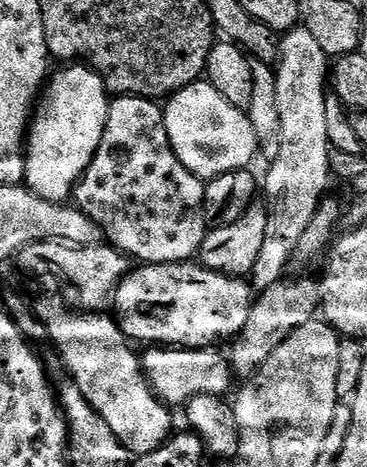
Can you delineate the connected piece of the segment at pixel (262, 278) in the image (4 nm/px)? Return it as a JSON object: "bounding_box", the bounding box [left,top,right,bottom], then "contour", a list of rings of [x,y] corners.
{"bounding_box":[250,25,332,291],"contour":[[[301,25],[283,34],[279,42],[275,86],[278,115],[282,120],[282,142],[278,155],[267,166],[268,174],[262,177],[262,193],[266,198],[268,219],[266,239],[262,242],[262,251],[250,274],[250,284],[256,291],[284,280],[289,272],[288,264],[294,261],[298,242],[302,239],[306,226],[310,219],[314,219],[314,211],[318,211],[321,201],[329,192],[328,181],[330,182],[332,171],[332,148],[328,139],[325,105],[330,58],[325,55],[319,42],[315,41],[315,36]]]}

